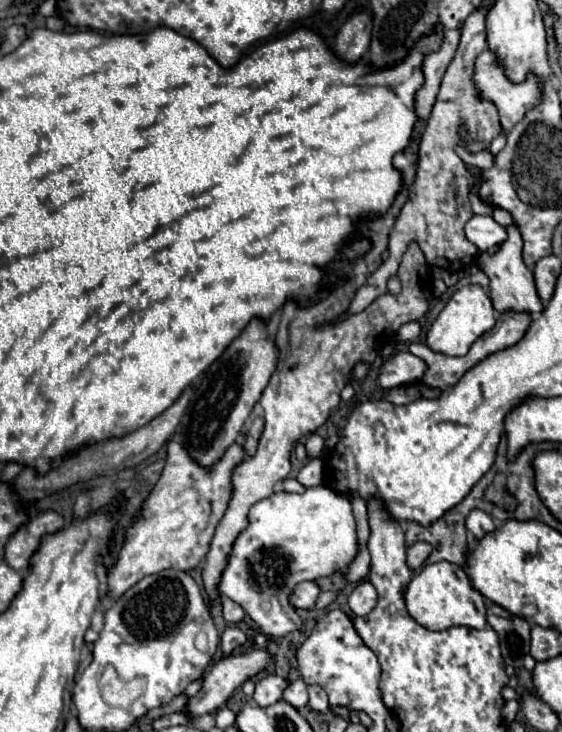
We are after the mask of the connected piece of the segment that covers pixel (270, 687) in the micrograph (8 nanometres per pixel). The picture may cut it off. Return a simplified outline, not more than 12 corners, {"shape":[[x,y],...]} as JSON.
{"shape":[[263,676],[255,686],[253,700],[261,708],[281,700],[285,678]]}

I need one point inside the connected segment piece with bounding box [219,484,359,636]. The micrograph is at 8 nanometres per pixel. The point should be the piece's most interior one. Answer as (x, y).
(291, 538)

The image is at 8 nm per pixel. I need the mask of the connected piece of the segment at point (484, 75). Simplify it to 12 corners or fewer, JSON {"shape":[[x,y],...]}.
{"shape":[[485,50],[473,72],[479,100],[499,110],[503,135],[500,152],[509,130],[539,104],[539,80],[507,80],[493,52]]}

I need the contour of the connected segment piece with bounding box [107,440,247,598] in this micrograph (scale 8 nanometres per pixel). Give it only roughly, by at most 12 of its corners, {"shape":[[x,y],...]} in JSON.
{"shape":[[167,444],[165,470],[107,568],[111,598],[209,552],[245,460],[201,468]]}

